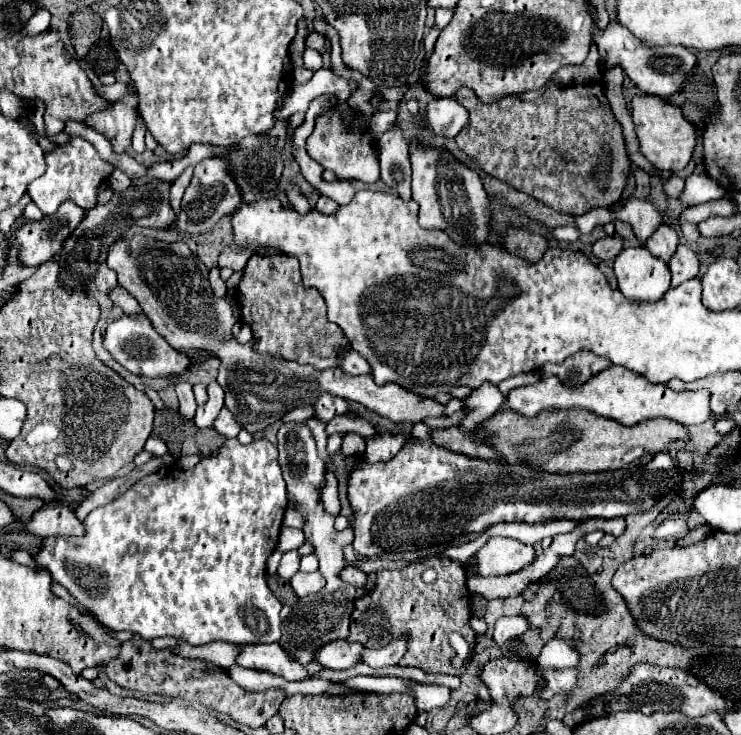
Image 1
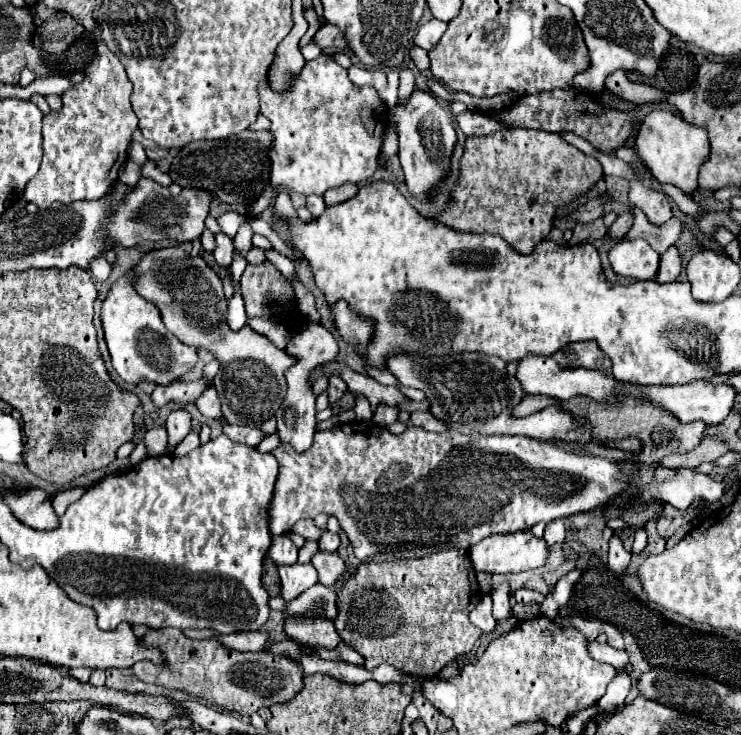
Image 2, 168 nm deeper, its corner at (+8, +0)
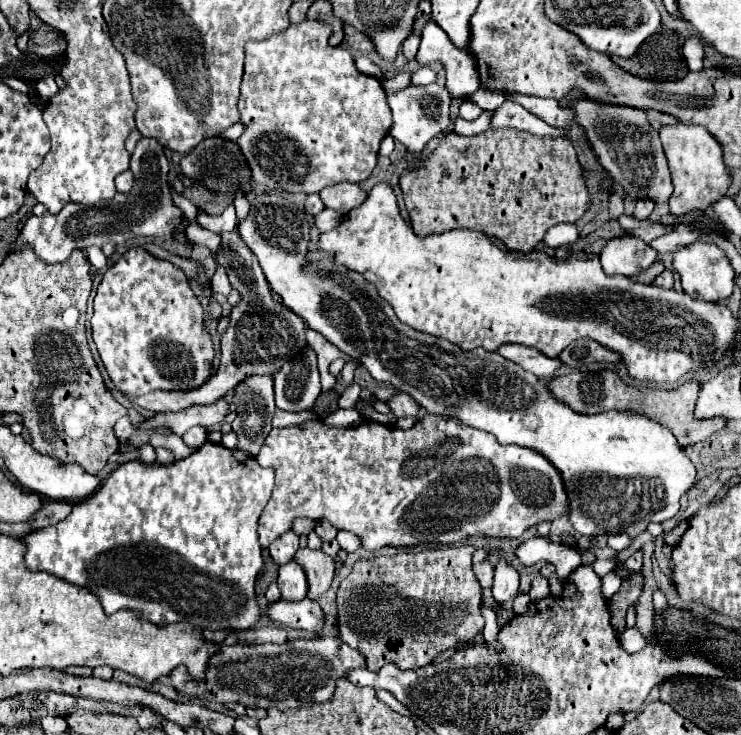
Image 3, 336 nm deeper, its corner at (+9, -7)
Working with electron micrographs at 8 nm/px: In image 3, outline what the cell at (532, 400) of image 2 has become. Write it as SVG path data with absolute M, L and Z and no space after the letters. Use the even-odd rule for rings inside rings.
M601 370L601 372L593 372L593 374L573 372L569 376L559 376L559 378L549 380L547 388L555 400L567 404L571 410L575 410L579 414L599 414L599 412L607 412L607 410L641 412L649 420L655 420L655 422L663 424L665 428L669 428L673 432L673 436L677 438L681 448L703 442L711 434L719 432L725 426L725 420L719 420L719 418L695 420L693 410L695 410L695 402L697 402L697 394L699 394L699 384L695 380L685 382L683 386L673 388L673 390L661 390L661 388L637 390L637 388L625 386L615 372Z

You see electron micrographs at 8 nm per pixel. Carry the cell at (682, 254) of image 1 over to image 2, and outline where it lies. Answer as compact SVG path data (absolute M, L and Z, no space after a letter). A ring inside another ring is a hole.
M670 247L666 253L660 255L660 267L658 267L658 273L656 273L656 281L658 283L676 281L680 271L682 271L682 259L678 255L678 249Z

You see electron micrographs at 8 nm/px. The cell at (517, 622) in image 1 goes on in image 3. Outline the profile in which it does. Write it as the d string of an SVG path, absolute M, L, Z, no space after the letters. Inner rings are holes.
M503 558L495 566L495 578L493 578L493 598L497 604L515 600L519 594L519 574L517 570Z

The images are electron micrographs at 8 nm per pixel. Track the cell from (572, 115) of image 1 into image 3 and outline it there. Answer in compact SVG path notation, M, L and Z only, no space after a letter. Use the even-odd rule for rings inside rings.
M647 112L647 120L649 120L653 130L659 130L659 126L675 124L677 122L673 116L667 116L667 114L661 114L661 112Z

